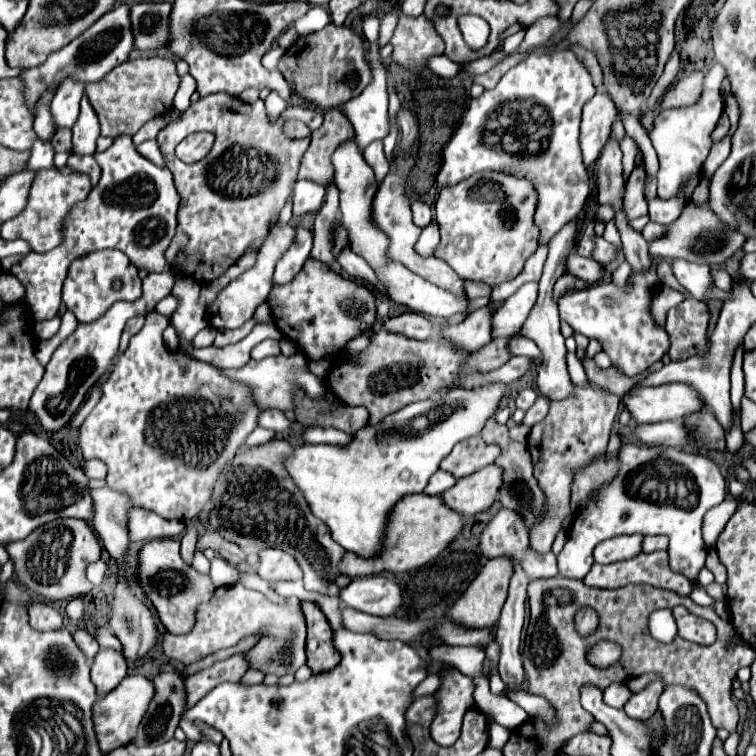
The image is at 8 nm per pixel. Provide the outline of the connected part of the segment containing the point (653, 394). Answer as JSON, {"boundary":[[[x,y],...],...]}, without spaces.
{"boundary":[[[682,382],[634,388],[622,400],[638,424],[678,420],[704,408],[698,390]]]}

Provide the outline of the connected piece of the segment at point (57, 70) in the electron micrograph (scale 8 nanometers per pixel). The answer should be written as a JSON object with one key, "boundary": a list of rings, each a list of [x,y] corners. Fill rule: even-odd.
{"boundary":[[[118,4],[110,12],[106,12],[100,20],[96,20],[76,40],[72,40],[60,52],[54,52],[54,56],[50,56],[50,60],[46,60],[42,66],[30,68],[20,74],[20,78],[26,84],[26,102],[34,110],[34,102],[38,100],[38,96],[46,88],[58,86],[68,76],[74,76],[82,84],[100,82],[112,68],[126,62],[132,50],[134,50],[134,34],[132,34],[132,22],[130,22],[130,6]]]}

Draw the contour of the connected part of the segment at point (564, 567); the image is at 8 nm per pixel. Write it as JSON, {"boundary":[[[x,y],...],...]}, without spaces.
{"boundary":[[[624,444],[618,452],[618,474],[600,490],[596,490],[590,496],[586,508],[578,510],[574,516],[574,522],[570,526],[570,538],[558,556],[560,576],[582,580],[586,572],[590,572],[594,564],[594,548],[602,540],[620,534],[666,534],[670,538],[668,554],[672,570],[688,576],[696,584],[698,572],[704,566],[708,554],[702,540],[702,518],[712,506],[720,504],[726,498],[726,494],[728,490],[724,476],[720,472],[710,472],[710,458],[702,454],[690,454],[676,448],[650,448],[646,444]]]}

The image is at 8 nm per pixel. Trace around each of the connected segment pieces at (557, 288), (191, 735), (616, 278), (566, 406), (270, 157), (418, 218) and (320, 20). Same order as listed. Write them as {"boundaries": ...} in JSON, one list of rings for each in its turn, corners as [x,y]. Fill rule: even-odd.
{"boundaries":[[[[564,274],[564,276],[560,276],[560,278],[556,280],[556,284],[554,284],[554,300],[558,300],[560,296],[564,296],[566,290],[568,290],[568,292],[570,292],[570,290],[582,290],[582,288],[586,288],[586,286],[588,286],[588,282],[580,280],[580,278],[574,278],[574,276],[570,276],[570,274]]],[[[182,720],[182,722],[180,722],[180,728],[186,732],[188,740],[192,740],[192,742],[200,742],[200,740],[204,740],[204,734],[202,734],[202,730],[200,730],[198,726],[194,726],[192,722],[188,722],[188,720]]],[[[623,262],[612,274],[612,282],[617,286],[624,286],[629,275],[631,267],[627,262]]],[[[576,386],[574,396],[570,400],[552,402],[548,416],[532,426],[532,432],[528,436],[528,450],[532,454],[534,478],[538,480],[538,486],[542,488],[546,500],[542,516],[530,528],[532,552],[536,554],[552,552],[556,534],[564,530],[564,520],[572,514],[570,484],[574,480],[574,472],[582,470],[582,466],[586,468],[590,462],[594,462],[606,452],[608,436],[616,420],[618,408],[620,408],[620,400],[616,396],[596,390],[594,386],[586,386],[586,388]]],[[[218,92],[214,96],[200,98],[190,104],[186,112],[158,134],[158,144],[164,160],[174,174],[174,184],[180,194],[178,230],[168,250],[168,260],[174,262],[178,250],[188,256],[186,274],[194,280],[214,280],[222,276],[246,250],[246,246],[268,234],[274,220],[278,220],[284,204],[292,196],[298,180],[300,160],[310,144],[310,136],[302,140],[290,140],[282,134],[286,118],[300,118],[316,130],[322,126],[322,110],[310,110],[302,106],[288,106],[278,120],[268,120],[264,100],[246,104],[236,96]],[[208,130],[216,134],[212,152],[196,162],[184,164],[176,158],[174,148],[186,136]]],[[[414,202],[412,204],[412,212],[414,212],[414,224],[418,224],[420,228],[426,228],[426,224],[430,224],[432,220],[432,210],[428,204],[424,202]]],[[[312,6],[310,12],[294,22],[294,28],[298,28],[302,34],[310,34],[316,30],[322,30],[330,22],[328,10],[324,6]]]]}

